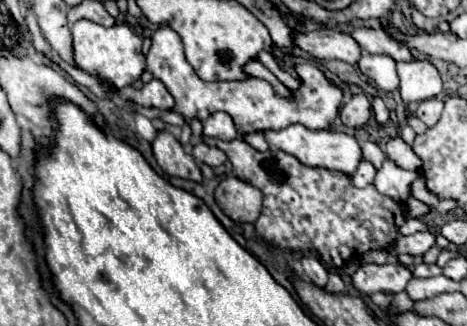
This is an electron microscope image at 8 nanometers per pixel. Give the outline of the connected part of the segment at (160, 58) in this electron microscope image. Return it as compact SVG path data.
M160 27L152 35L152 45L148 51L148 71L164 83L164 87L170 91L170 95L176 101L176 109L180 115L184 115L186 121L198 117L200 121L206 121L208 115L216 111L226 111L238 129L240 135L252 133L252 131L278 131L292 123L300 123L312 131L318 129L330 129L332 121L338 117L338 109L342 103L342 91L334 87L322 71L316 67L302 63L296 65L296 71L300 75L302 87L294 91L294 99L282 99L274 95L274 89L264 79L244 79L244 81L216 81L208 83L202 81L192 65L184 57L184 47L180 35L170 27Z

